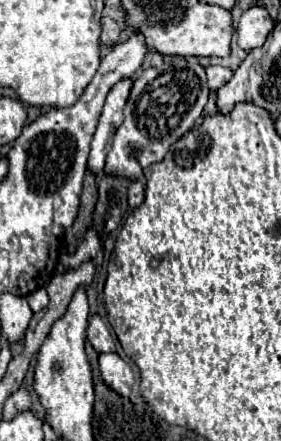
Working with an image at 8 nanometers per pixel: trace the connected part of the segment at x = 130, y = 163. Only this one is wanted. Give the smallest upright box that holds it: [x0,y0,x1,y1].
[105,58,209,178]

